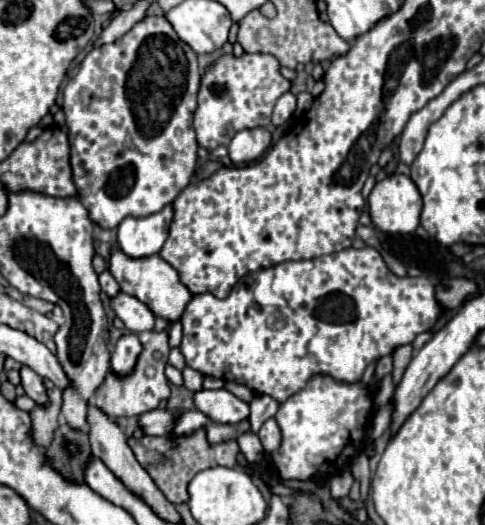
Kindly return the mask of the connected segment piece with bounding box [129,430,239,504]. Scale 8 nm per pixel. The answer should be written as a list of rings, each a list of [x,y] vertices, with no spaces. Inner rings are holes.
[[[205,430],[195,432],[193,436],[187,438],[179,438],[177,442],[171,442],[165,436],[143,436],[143,438],[129,438],[129,446],[135,452],[139,464],[151,474],[151,478],[155,480],[155,484],[161,488],[161,492],[173,502],[173,504],[181,504],[187,502],[187,484],[191,482],[191,478],[207,468],[215,468],[215,466],[227,466],[233,468],[237,466],[237,452],[239,446],[237,442],[223,442],[223,444],[215,444],[209,446],[207,438],[205,438]]]

